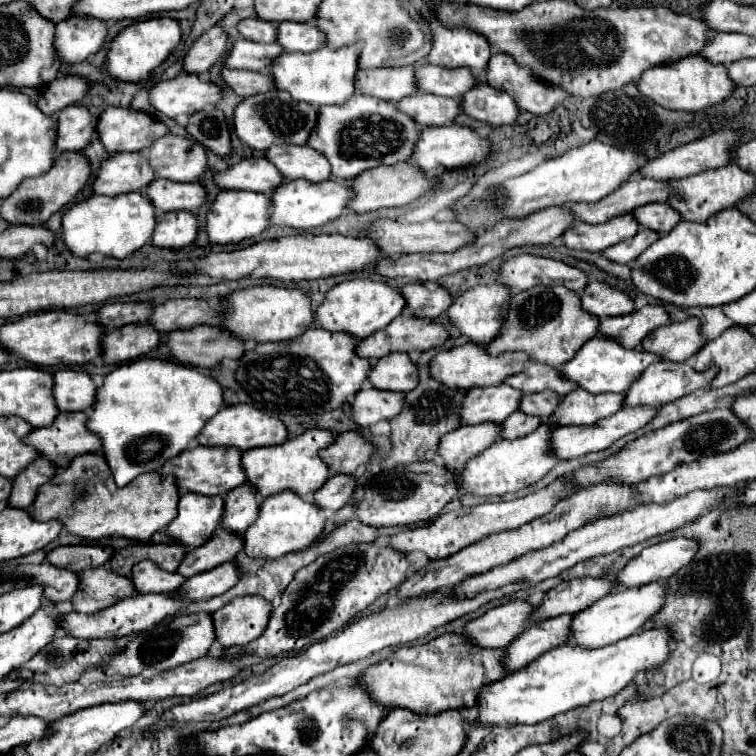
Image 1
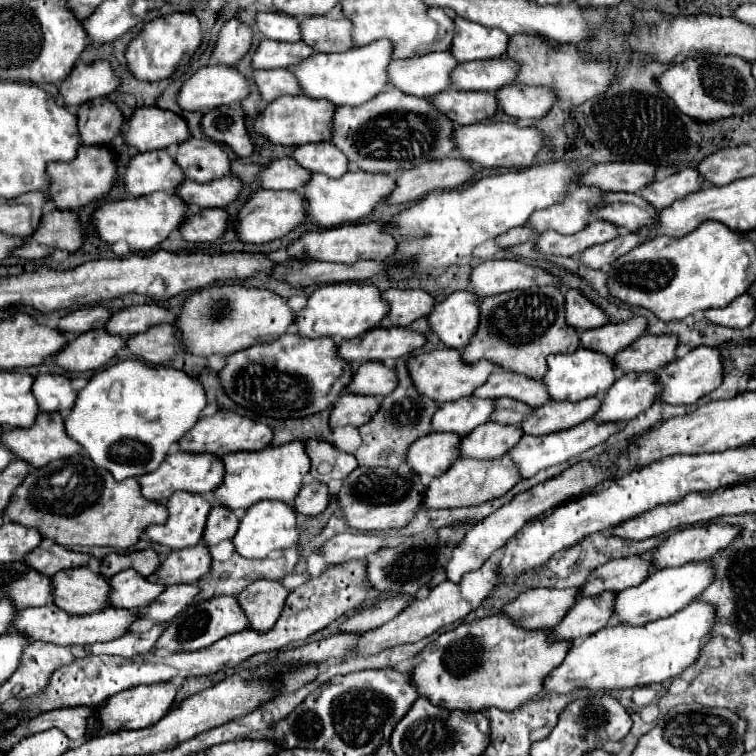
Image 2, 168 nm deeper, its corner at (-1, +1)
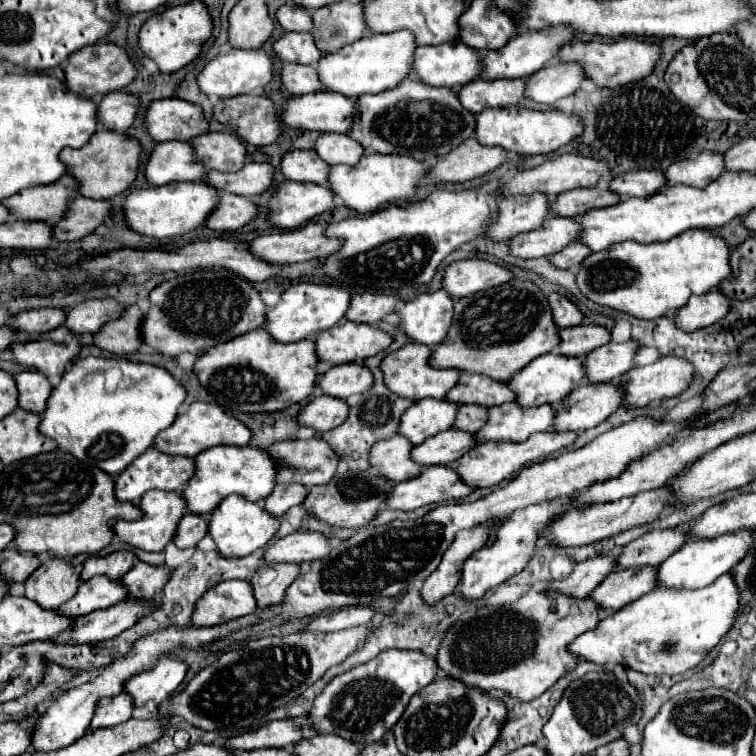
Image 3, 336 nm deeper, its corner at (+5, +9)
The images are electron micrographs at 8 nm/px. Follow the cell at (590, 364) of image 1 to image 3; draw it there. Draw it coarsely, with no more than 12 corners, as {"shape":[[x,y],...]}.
{"shape":[[536,357],[508,387],[520,407],[556,405],[584,379],[582,357]]}

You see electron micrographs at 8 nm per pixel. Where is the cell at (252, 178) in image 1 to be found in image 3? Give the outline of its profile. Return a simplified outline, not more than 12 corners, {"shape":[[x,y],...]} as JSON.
{"shape":[[314,149],[282,157],[290,181],[328,185],[330,165]]}

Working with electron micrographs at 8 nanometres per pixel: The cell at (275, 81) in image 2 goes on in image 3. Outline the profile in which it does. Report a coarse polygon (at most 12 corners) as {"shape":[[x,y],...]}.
{"shape":[[284,63],[282,83],[292,95],[324,91],[314,65]]}

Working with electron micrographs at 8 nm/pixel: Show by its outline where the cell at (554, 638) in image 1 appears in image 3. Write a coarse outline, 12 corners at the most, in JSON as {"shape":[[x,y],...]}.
{"shape":[[658,567],[618,569],[590,595],[620,609],[658,587]]}

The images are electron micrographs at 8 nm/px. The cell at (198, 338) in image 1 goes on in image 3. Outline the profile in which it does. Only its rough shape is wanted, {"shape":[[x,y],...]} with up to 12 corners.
{"shape":[[138,305],[94,333],[94,345],[128,355],[142,345]]}

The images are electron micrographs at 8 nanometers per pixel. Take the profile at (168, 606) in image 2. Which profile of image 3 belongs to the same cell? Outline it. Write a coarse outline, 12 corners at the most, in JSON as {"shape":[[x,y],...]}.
{"shape":[[116,603],[76,617],[70,637],[82,645],[108,641],[152,613],[150,603]]}

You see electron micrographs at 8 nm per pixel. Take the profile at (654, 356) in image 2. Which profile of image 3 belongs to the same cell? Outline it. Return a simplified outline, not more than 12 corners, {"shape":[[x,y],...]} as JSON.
{"shape":[[606,343],[584,357],[590,383],[632,369],[636,343]]}

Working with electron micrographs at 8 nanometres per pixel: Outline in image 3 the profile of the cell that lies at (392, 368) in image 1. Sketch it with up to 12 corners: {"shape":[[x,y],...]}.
{"shape":[[356,363],[330,367],[318,377],[324,395],[348,399],[372,385]]}

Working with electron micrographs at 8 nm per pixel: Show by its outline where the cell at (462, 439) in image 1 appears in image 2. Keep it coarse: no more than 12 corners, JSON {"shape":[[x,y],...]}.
{"shape":[[430,433],[408,451],[420,477],[440,477],[460,457],[462,435]]}

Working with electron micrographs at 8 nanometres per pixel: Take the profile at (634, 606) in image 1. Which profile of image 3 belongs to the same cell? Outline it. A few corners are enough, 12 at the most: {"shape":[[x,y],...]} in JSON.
{"shape":[[754,529],[692,539],[658,567],[662,587],[706,587],[748,555]]}

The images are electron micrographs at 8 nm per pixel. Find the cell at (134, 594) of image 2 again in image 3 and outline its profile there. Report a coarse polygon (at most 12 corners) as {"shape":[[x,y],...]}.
{"shape":[[92,577],[60,605],[64,617],[88,615],[124,601],[120,581]]}

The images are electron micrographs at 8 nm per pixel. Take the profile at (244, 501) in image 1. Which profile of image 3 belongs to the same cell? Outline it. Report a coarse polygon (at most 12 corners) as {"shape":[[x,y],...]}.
{"shape":[[186,513],[172,543],[196,547],[206,533],[204,517]]}

